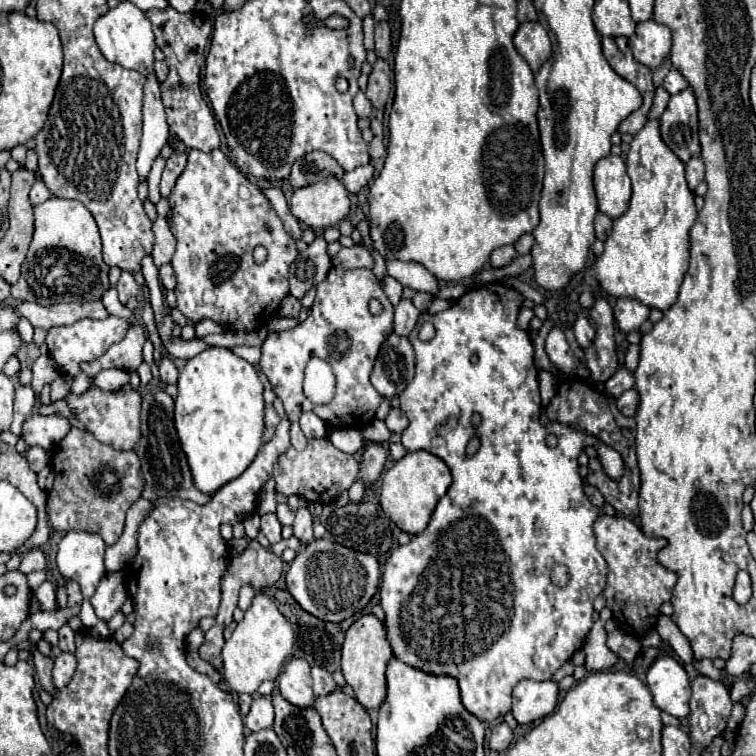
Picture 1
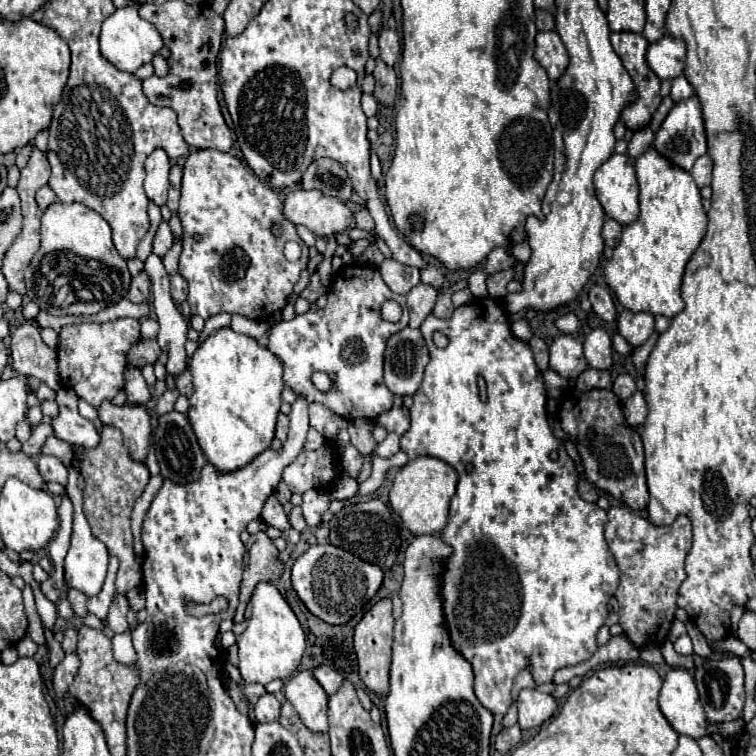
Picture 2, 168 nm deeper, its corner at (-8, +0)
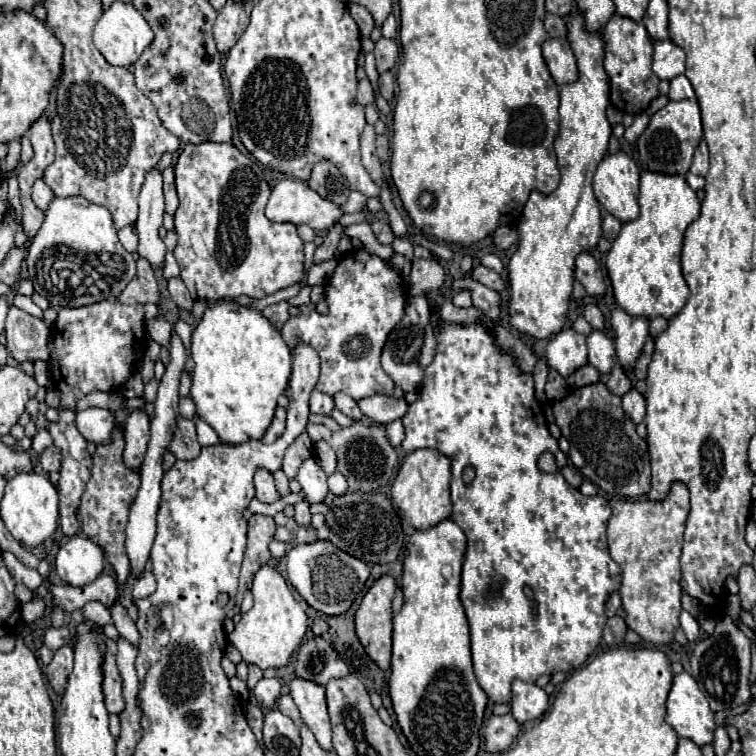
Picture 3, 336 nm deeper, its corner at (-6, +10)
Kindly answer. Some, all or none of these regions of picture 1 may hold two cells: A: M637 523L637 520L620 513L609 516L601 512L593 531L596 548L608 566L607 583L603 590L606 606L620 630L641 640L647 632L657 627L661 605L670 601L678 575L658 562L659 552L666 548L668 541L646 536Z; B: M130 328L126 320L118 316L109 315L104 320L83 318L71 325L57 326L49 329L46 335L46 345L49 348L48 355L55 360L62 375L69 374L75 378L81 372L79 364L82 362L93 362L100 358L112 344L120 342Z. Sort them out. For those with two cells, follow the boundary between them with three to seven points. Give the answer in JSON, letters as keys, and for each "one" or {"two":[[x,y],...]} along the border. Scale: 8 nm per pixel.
{"A":"one","B":"one"}

